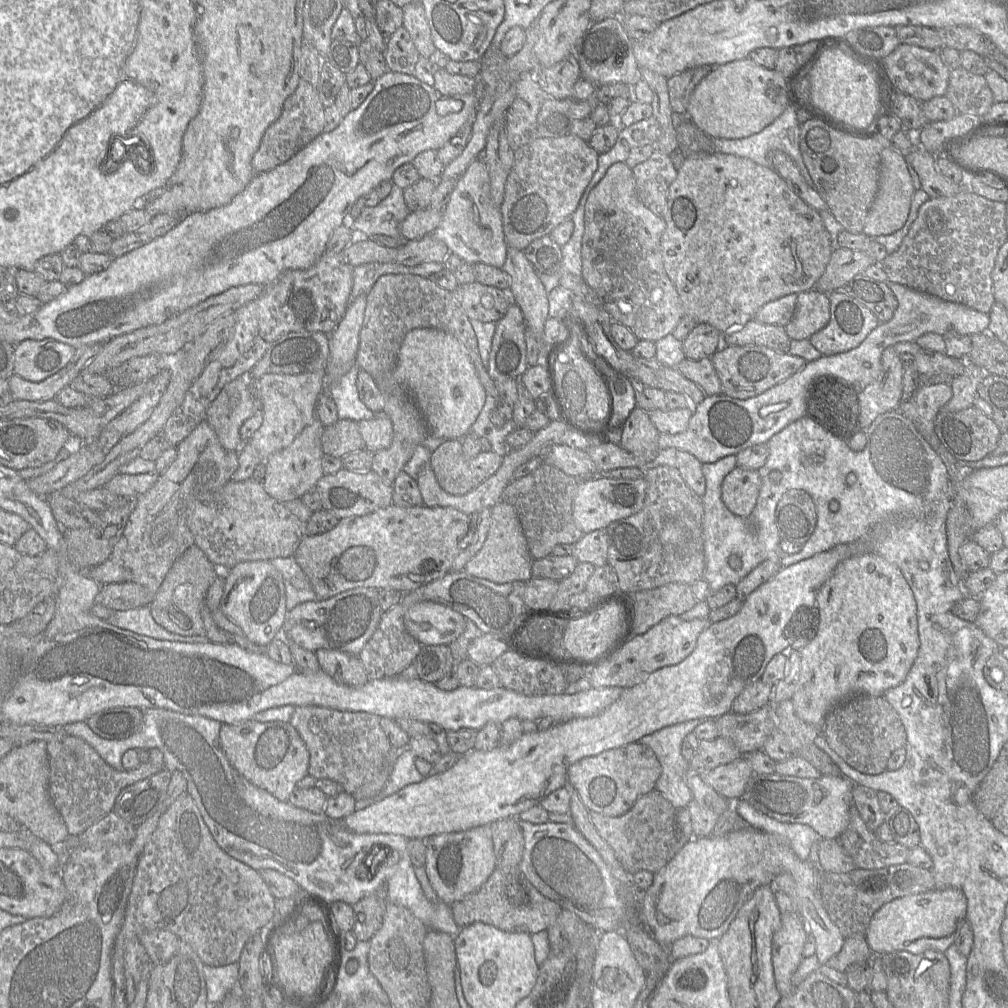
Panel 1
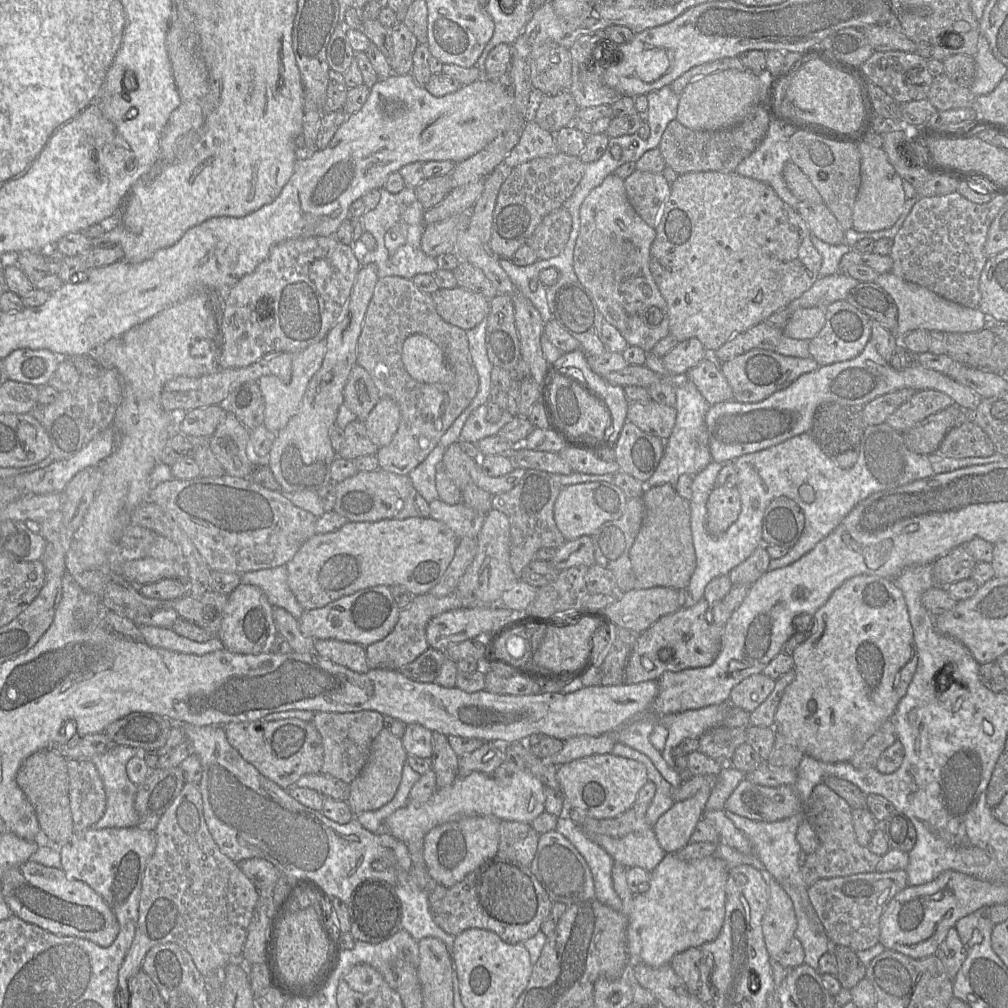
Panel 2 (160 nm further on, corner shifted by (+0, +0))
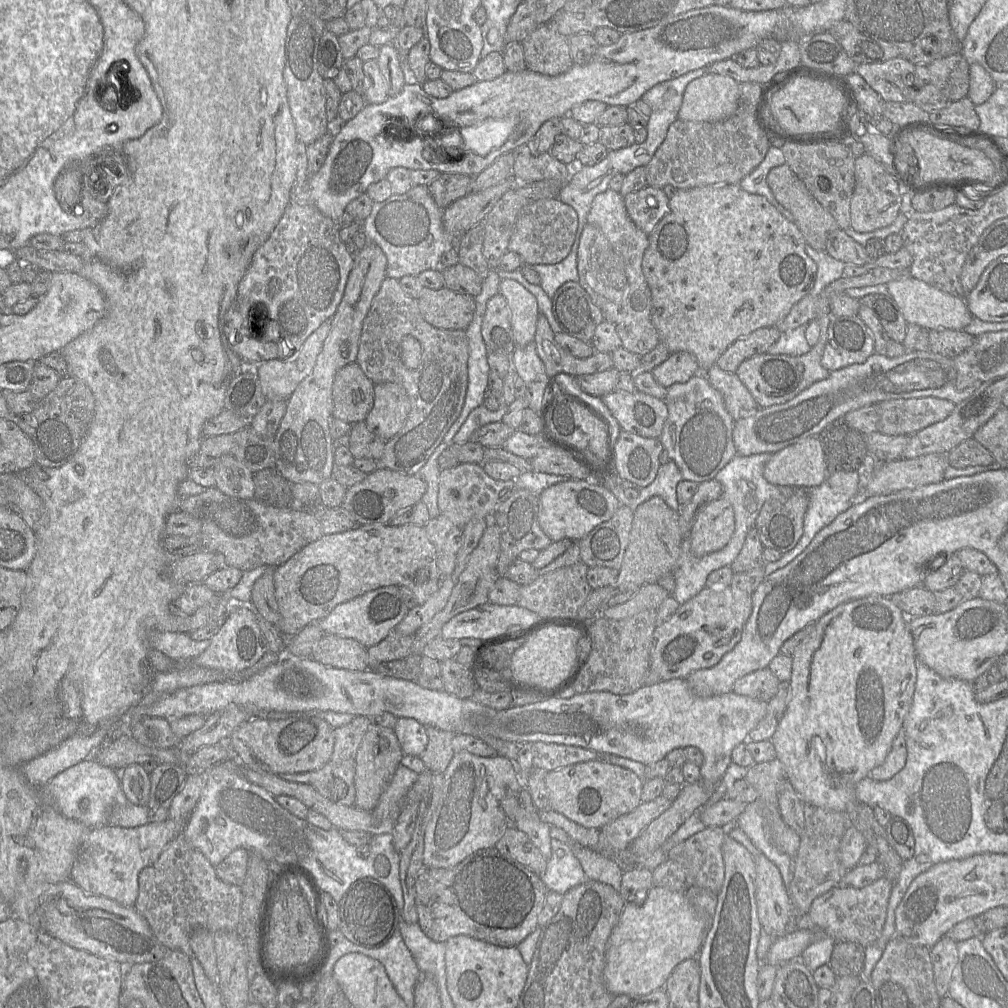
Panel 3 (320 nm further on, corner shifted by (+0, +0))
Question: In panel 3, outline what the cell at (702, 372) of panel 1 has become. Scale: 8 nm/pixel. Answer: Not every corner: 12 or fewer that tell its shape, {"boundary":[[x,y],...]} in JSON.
{"boundary":[[735,373],[704,374],[734,421],[759,408]]}

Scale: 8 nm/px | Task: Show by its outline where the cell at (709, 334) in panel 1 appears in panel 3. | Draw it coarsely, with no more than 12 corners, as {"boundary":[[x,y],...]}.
{"boundary":[[671,353],[650,372],[665,388],[701,373],[695,356]]}

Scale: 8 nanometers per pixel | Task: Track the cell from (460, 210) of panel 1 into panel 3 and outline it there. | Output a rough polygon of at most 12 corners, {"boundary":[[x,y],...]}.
{"boundary":[[500,279],[510,309],[515,348],[534,341],[535,296],[519,282]]}

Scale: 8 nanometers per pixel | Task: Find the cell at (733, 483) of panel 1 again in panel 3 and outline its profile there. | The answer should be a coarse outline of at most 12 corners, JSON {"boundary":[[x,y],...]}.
{"boundary":[[720,497],[691,530],[696,557],[721,550],[735,529],[732,504]]}

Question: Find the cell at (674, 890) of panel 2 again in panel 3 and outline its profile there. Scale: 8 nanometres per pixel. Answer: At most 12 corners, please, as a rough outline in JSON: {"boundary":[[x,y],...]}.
{"boundary":[[685,892],[626,902],[607,942],[614,996],[665,987],[708,931]]}

